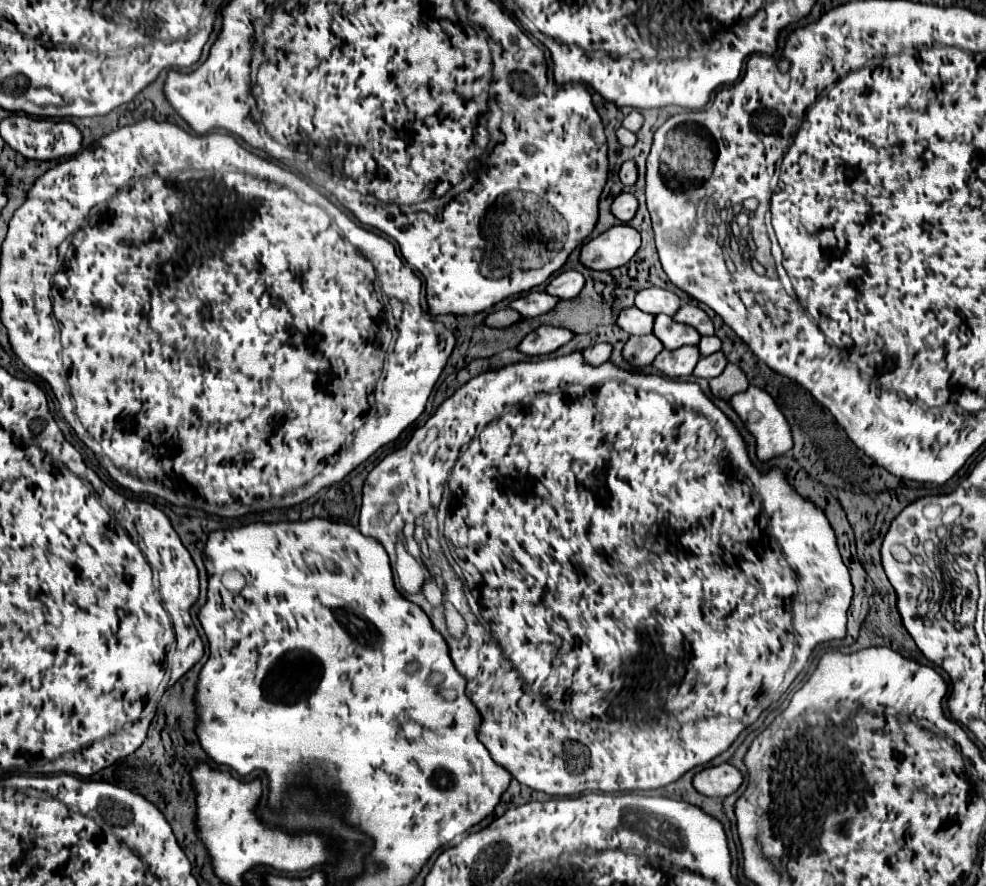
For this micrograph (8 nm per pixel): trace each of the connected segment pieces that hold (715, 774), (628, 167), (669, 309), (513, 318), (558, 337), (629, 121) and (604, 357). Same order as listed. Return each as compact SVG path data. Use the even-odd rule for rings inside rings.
M722 763L718 767L708 767L694 777L694 787L698 793L708 797L728 797L742 785L744 777L732 763Z
M626 161L622 165L622 169L620 169L620 181L624 185L634 185L636 179L638 179L638 167L636 167L636 163L634 161Z
M648 287L636 293L636 307L652 315L674 315L680 309L680 297L666 289Z
M508 307L508 309L502 309L502 311L490 313L490 315L486 317L486 323L488 323L490 327L508 327L508 325L512 325L512 323L518 323L520 319L522 319L522 317Z
M540 325L536 331L528 333L522 339L518 349L522 353L526 353L526 355L546 355L546 353L556 351L564 343L568 343L572 337L574 337L574 333L570 329L552 327L552 325Z
M632 111L628 117L624 117L624 123L622 123L626 129L630 131L640 131L640 127L644 125L644 115L640 115L638 111Z
M598 343L594 347L584 349L584 359L590 365L602 365L604 361L608 361L612 355L612 345L610 343Z

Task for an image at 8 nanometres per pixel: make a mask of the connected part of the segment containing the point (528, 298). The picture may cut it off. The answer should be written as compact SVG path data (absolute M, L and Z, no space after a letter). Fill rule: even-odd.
M532 291L532 293L512 301L510 307L516 309L522 317L538 317L538 315L552 311L558 301L560 301L558 297L546 295L546 291Z

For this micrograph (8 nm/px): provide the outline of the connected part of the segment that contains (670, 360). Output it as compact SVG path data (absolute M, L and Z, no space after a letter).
M684 345L684 347L678 347L674 351L670 351L670 349L660 351L652 365L658 371L662 371L664 375L676 379L676 377L690 375L694 371L698 359L700 359L698 347L696 345Z

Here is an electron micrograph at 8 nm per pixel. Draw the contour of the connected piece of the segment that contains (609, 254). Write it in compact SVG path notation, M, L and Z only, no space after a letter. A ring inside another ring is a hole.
M628 223L610 227L602 235L590 239L580 249L580 261L596 271L610 271L626 265L640 249L642 237Z

